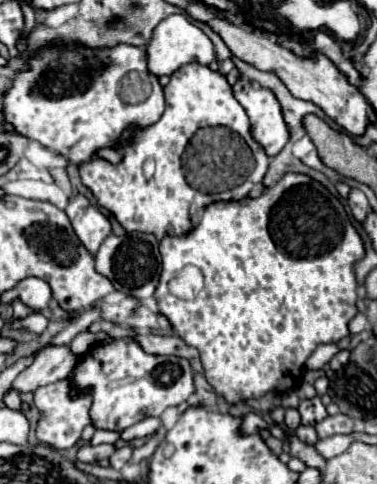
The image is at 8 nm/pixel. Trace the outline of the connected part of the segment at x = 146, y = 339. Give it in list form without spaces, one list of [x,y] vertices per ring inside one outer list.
[[[146,332],[146,334],[136,334],[134,342],[138,342],[142,346],[142,350],[146,350],[148,354],[174,354],[174,356],[186,358],[186,360],[190,360],[194,372],[202,372],[202,362],[200,362],[198,350],[184,344],[182,338],[178,338],[178,336],[162,336],[162,334]]]

